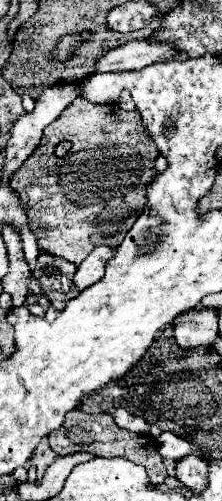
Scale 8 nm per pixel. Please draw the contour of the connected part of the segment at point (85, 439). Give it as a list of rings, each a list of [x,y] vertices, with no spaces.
[[[72,410],[66,414],[62,428],[54,430],[48,436],[48,442],[58,456],[68,456],[68,454],[76,454],[76,452],[90,452],[90,454],[102,456],[102,458],[122,456],[122,458],[128,458],[130,462],[146,466],[148,476],[154,484],[162,484],[166,478],[166,466],[158,452],[156,438],[150,434],[134,434],[124,428],[118,428],[110,414],[86,414],[82,410]]]

